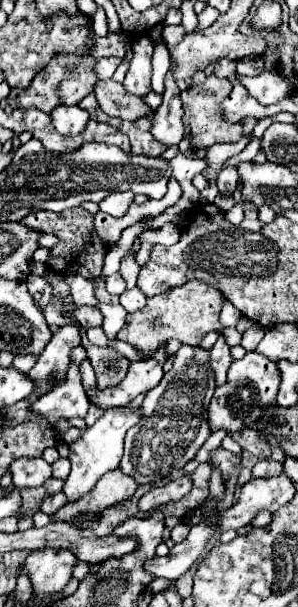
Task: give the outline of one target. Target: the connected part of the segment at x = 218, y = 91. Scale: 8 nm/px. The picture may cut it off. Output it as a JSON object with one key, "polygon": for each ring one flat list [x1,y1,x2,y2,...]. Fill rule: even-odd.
{"polygon":[[215,75,207,77,205,83,201,85,191,85,187,91,181,93,181,101,183,101,183,123,187,125,185,137,191,141,193,147,209,147,215,143,233,143,241,137,241,125,233,125,233,127,225,127,225,123,221,123,221,119,217,119,217,111,221,109,219,103,231,93,231,81,229,79,219,79]]}

